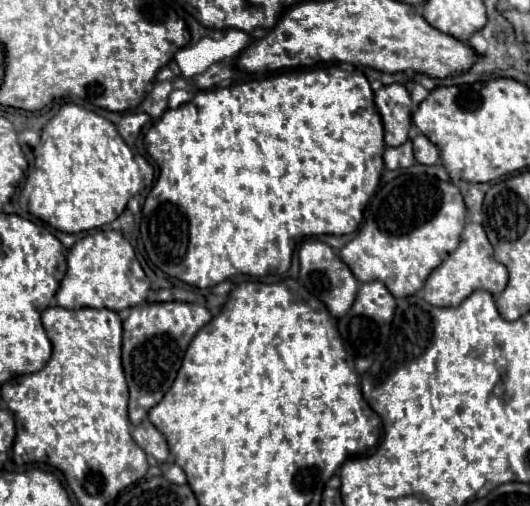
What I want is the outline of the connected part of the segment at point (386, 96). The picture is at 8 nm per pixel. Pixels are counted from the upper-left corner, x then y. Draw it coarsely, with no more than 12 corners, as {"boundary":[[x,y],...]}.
{"boundary":[[402,84],[382,86],[374,104],[384,142],[408,140],[412,98]]}

